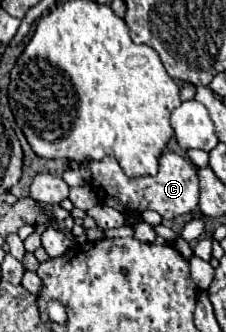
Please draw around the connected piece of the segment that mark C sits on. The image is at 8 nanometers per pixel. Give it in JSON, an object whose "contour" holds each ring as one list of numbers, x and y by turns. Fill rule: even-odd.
{"contour":[[164,151,158,157,160,171,156,177,128,177,122,167,114,159,104,159,104,161,70,161,70,169,80,169,86,167,92,177,92,189,98,195,100,203,124,213,124,215,134,215,134,213,144,213,146,209,152,209,160,213,164,219,176,219,186,213,192,213,198,209,198,199,200,199,200,187,198,187,198,165,194,165,190,159]]}

